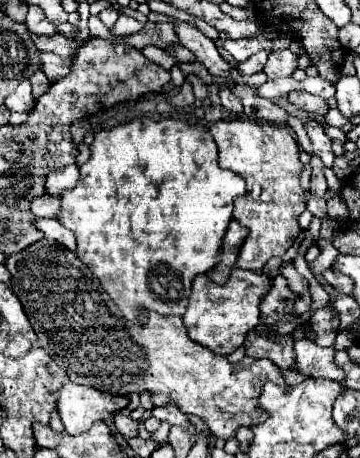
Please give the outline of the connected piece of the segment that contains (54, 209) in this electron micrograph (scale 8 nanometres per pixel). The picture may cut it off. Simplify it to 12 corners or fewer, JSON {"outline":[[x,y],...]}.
{"outline":[[44,194],[32,202],[38,218],[56,218],[60,200]]}

